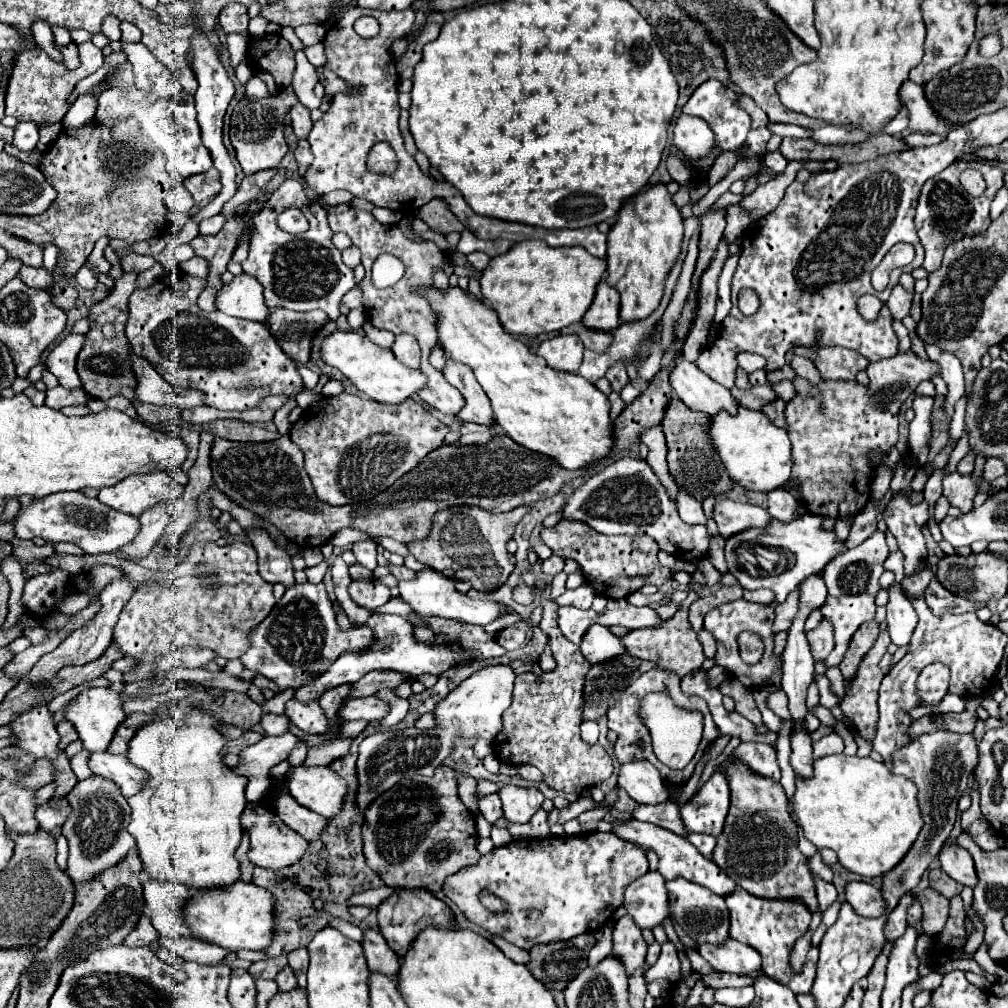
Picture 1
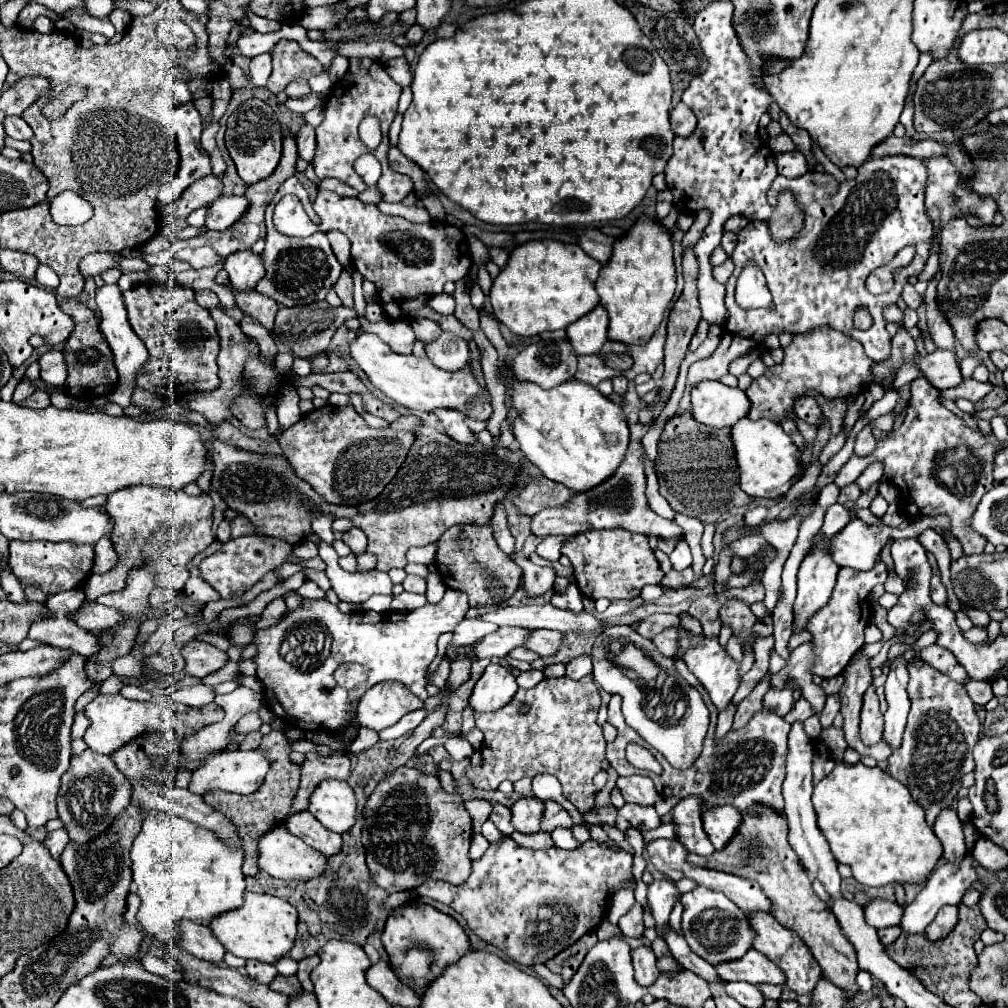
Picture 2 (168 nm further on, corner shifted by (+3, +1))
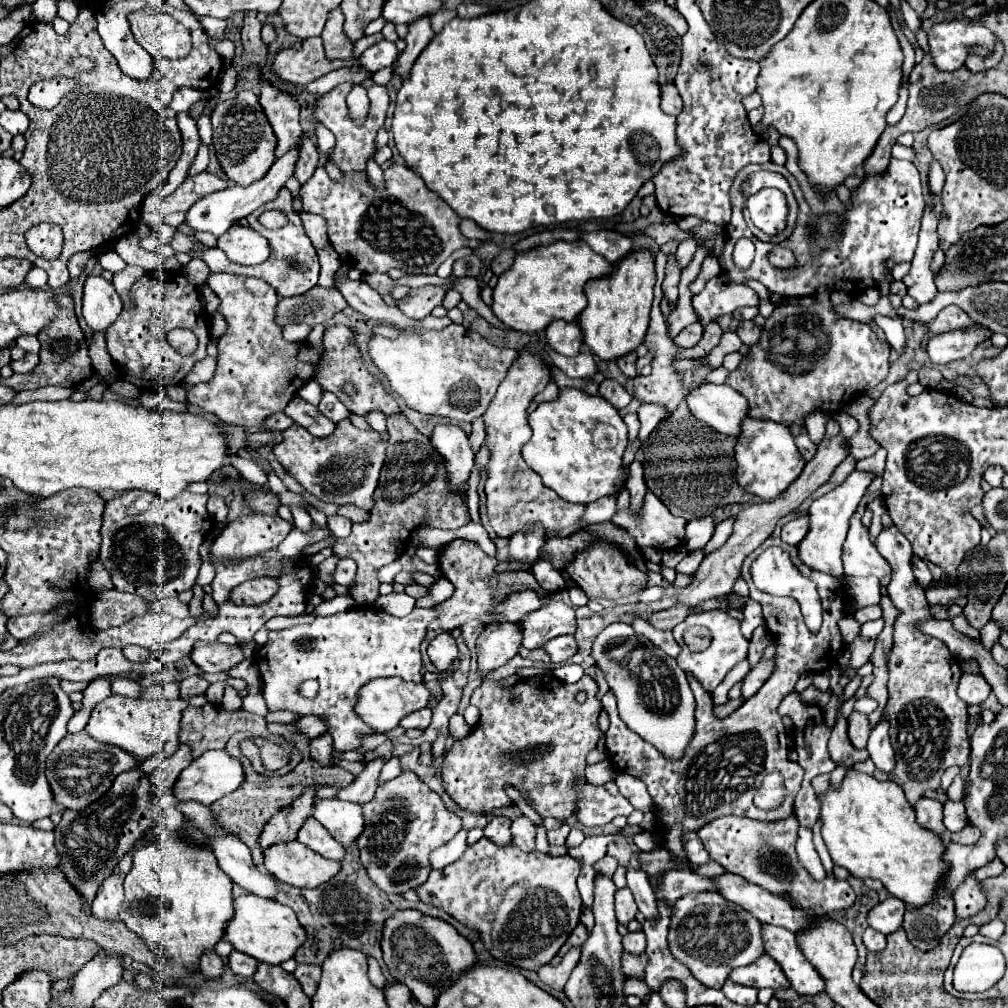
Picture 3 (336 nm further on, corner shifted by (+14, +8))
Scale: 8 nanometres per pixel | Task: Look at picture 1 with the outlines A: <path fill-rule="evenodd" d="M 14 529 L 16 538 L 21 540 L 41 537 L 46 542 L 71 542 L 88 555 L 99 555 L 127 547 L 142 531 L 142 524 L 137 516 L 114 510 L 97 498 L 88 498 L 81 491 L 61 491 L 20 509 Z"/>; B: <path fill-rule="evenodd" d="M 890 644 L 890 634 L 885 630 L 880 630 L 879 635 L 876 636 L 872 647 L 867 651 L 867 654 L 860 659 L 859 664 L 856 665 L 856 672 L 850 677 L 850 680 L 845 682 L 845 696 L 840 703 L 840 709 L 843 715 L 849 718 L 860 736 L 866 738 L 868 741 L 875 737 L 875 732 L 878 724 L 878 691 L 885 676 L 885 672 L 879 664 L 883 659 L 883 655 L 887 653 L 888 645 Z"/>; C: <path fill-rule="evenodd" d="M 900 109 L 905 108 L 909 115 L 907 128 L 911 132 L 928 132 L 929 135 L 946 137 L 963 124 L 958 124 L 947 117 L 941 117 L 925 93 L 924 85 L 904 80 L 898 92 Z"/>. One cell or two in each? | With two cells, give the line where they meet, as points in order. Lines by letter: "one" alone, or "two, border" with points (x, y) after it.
A: one
B: one
C: one

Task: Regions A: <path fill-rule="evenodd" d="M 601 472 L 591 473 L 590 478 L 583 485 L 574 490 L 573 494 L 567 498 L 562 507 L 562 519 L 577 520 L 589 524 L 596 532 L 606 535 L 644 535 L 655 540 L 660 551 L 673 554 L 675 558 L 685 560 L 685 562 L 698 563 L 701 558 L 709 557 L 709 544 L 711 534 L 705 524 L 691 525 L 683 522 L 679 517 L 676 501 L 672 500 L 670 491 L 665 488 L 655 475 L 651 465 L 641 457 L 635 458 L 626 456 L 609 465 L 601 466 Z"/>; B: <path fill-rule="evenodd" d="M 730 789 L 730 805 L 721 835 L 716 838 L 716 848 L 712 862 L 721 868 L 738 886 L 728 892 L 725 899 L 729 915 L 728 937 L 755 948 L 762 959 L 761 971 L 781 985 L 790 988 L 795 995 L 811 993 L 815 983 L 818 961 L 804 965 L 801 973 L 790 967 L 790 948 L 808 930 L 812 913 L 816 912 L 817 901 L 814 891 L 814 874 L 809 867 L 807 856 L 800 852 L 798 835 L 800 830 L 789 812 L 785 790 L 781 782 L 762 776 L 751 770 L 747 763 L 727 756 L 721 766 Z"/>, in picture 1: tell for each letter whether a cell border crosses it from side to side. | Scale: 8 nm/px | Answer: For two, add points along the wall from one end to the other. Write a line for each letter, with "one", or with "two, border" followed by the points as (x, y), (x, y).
A: one
B: two, border (738, 885), (759, 896), (798, 898), (811, 913)

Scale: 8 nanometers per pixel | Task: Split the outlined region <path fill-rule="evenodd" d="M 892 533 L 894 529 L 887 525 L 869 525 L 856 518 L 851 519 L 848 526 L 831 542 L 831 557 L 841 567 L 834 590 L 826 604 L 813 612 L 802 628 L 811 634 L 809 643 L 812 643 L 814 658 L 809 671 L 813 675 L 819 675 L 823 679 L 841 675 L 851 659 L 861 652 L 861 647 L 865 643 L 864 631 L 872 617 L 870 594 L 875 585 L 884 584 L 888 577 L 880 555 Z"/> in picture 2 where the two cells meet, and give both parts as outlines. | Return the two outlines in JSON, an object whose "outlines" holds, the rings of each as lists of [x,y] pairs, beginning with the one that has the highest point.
{"outlines":[[[[859,518],[851,519],[831,542],[831,557],[840,567],[870,571],[879,562],[892,533],[894,529],[882,523],[869,525]]],[[[879,560],[870,571],[855,571],[851,568],[841,567],[837,576],[834,590],[830,599],[822,608],[813,612],[805,622],[803,630],[809,631],[813,646],[813,663],[809,671],[823,679],[830,679],[841,675],[851,659],[861,652],[865,643],[864,631],[871,622],[872,612],[869,602],[870,594],[875,585],[884,584],[886,581],[886,566]]]]}

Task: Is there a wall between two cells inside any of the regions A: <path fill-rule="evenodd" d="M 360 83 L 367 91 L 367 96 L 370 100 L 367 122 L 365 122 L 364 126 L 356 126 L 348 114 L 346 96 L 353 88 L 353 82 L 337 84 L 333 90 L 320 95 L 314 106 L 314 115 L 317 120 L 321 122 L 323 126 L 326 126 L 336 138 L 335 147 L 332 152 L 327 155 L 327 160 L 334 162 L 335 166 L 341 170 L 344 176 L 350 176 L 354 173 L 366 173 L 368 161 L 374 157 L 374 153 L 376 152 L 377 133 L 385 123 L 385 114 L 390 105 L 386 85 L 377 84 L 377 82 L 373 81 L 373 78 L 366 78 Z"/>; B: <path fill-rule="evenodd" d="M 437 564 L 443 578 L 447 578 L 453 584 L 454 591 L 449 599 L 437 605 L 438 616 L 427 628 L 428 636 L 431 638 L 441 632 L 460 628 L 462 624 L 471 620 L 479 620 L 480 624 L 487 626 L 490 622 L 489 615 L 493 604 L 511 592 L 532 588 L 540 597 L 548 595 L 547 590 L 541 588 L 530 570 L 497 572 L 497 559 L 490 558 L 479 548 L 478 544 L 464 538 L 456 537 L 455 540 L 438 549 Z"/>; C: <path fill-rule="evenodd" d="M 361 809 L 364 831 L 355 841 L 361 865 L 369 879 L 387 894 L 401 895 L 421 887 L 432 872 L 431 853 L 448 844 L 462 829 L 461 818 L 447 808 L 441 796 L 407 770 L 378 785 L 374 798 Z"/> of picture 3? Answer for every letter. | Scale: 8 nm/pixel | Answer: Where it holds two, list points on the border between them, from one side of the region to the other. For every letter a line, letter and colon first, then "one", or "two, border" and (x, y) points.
A: one
B: one
C: one

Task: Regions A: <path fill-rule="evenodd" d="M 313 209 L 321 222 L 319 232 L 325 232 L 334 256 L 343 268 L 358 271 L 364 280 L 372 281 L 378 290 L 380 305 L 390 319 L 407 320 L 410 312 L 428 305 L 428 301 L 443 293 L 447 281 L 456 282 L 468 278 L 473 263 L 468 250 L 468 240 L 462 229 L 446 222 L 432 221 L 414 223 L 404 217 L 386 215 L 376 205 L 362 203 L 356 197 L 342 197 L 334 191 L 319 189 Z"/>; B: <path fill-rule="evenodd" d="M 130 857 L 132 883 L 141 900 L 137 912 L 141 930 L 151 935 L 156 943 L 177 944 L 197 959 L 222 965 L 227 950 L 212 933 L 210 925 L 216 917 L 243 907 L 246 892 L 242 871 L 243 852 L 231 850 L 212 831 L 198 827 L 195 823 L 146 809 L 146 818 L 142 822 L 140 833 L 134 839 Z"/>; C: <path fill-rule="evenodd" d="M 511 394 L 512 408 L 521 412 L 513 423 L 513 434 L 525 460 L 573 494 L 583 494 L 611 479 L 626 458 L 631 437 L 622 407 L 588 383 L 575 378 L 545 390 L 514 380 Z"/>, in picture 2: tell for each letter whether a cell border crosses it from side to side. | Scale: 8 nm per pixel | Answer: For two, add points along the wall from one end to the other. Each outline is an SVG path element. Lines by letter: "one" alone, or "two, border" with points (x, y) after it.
A: two, border (325, 232), (328, 229), (335, 228), (347, 238), (350, 243), (350, 266)
B: two, border (209, 926), (185, 920), (180, 926), (180, 937), (177, 943)
C: one

